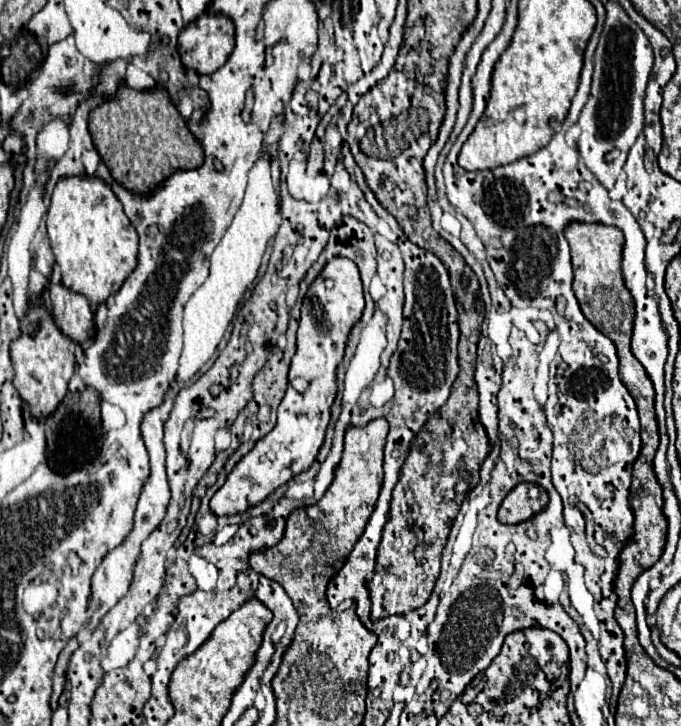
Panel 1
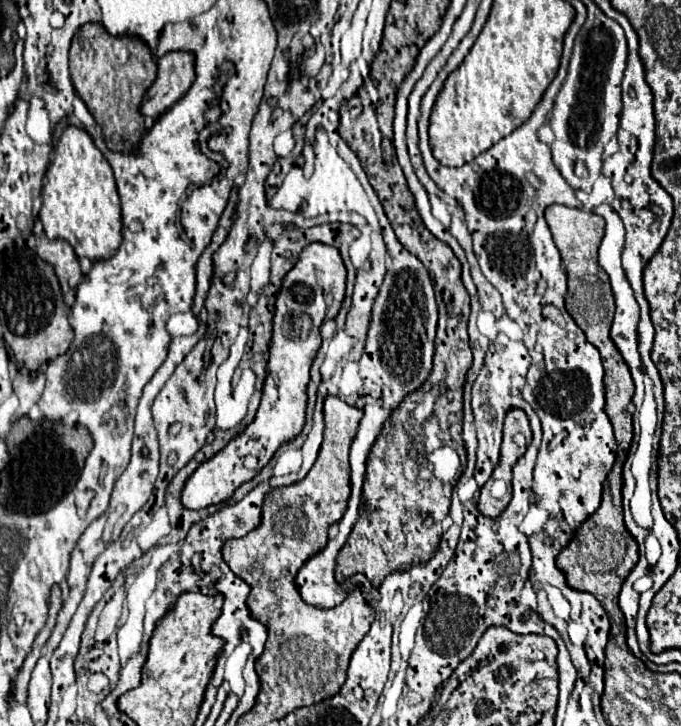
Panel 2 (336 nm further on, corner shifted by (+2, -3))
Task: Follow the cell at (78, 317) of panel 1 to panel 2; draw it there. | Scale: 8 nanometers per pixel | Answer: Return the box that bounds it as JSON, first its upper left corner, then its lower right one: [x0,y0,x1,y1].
[37,235,81,293]

